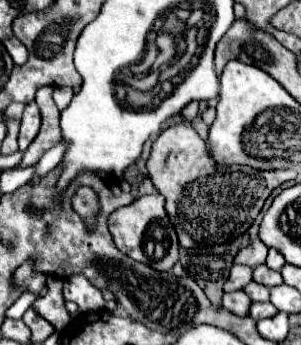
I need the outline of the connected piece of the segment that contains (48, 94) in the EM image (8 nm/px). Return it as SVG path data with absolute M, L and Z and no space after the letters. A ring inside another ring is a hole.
M42 87L36 91L36 103L42 113L42 127L38 137L32 141L32 145L24 151L22 167L34 165L48 149L56 147L62 141L60 133L60 111L52 99L52 87Z

